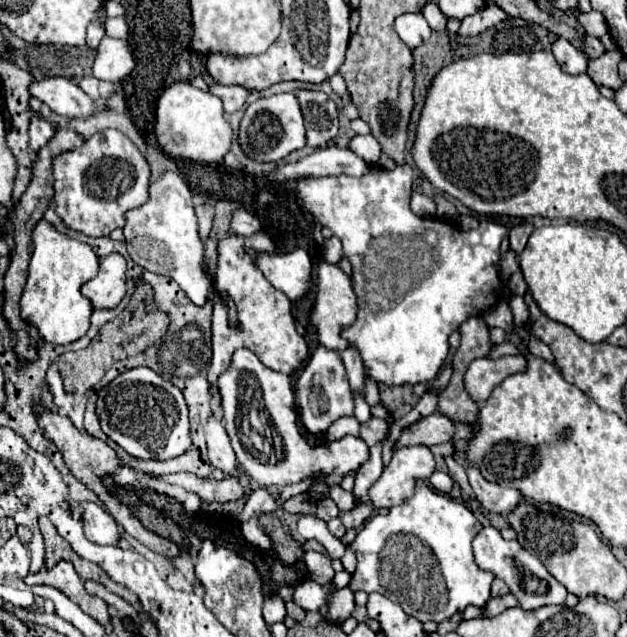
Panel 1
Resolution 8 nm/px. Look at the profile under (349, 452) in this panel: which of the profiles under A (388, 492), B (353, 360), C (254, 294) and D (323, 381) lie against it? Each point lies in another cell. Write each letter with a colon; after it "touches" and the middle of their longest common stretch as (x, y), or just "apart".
A: apart
B: apart
C: touches (228, 368)
D: touches (295, 401)

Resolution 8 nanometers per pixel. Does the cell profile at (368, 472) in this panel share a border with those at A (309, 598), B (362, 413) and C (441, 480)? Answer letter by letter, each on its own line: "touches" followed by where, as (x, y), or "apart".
A: apart
B: apart
C: apart

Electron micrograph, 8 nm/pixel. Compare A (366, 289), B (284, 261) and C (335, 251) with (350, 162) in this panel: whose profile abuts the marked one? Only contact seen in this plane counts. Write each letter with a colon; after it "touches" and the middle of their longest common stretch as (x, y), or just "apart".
A: touches (333, 175)
B: apart
C: apart

